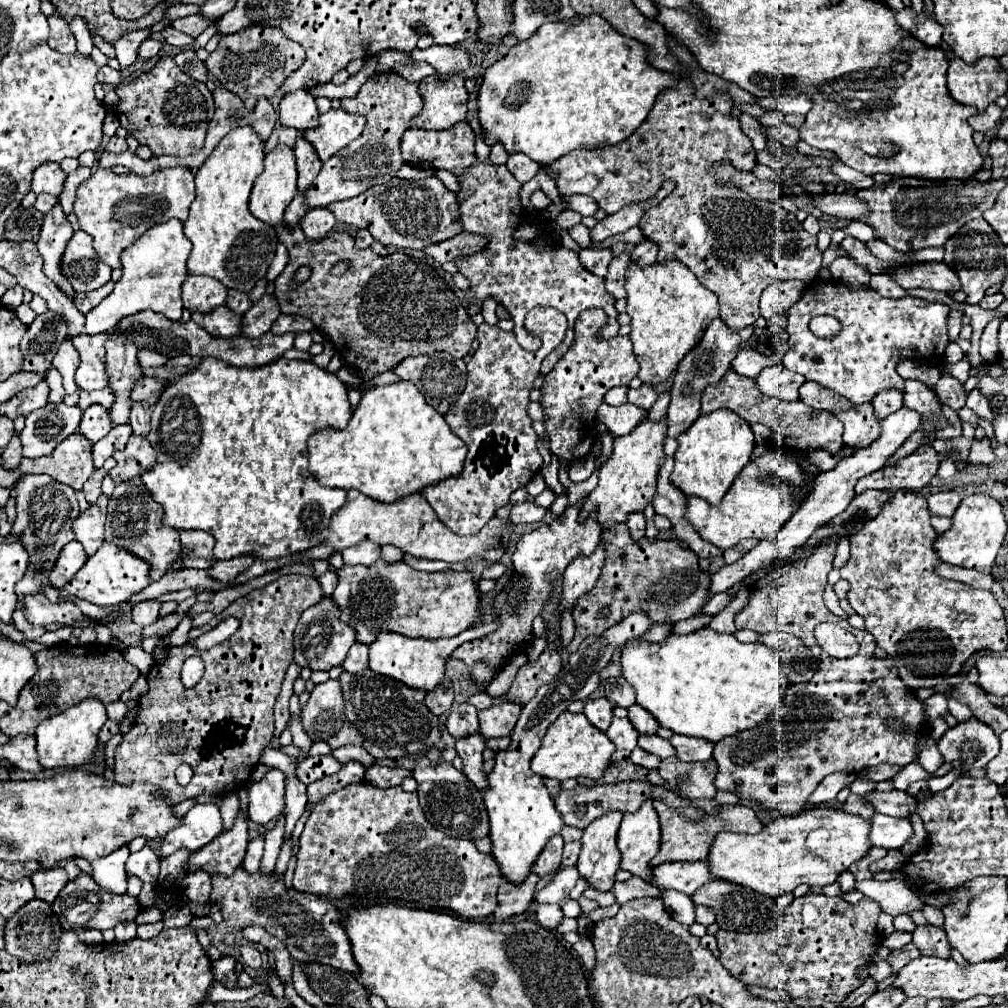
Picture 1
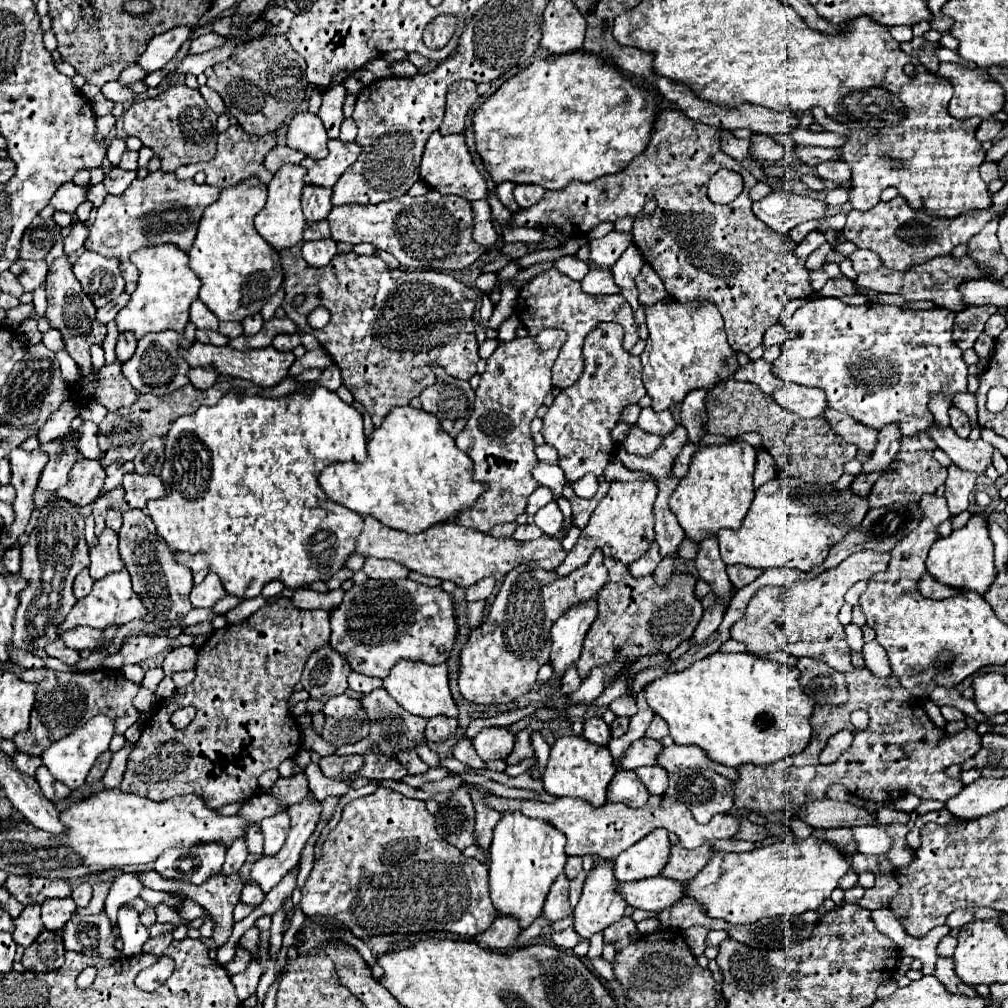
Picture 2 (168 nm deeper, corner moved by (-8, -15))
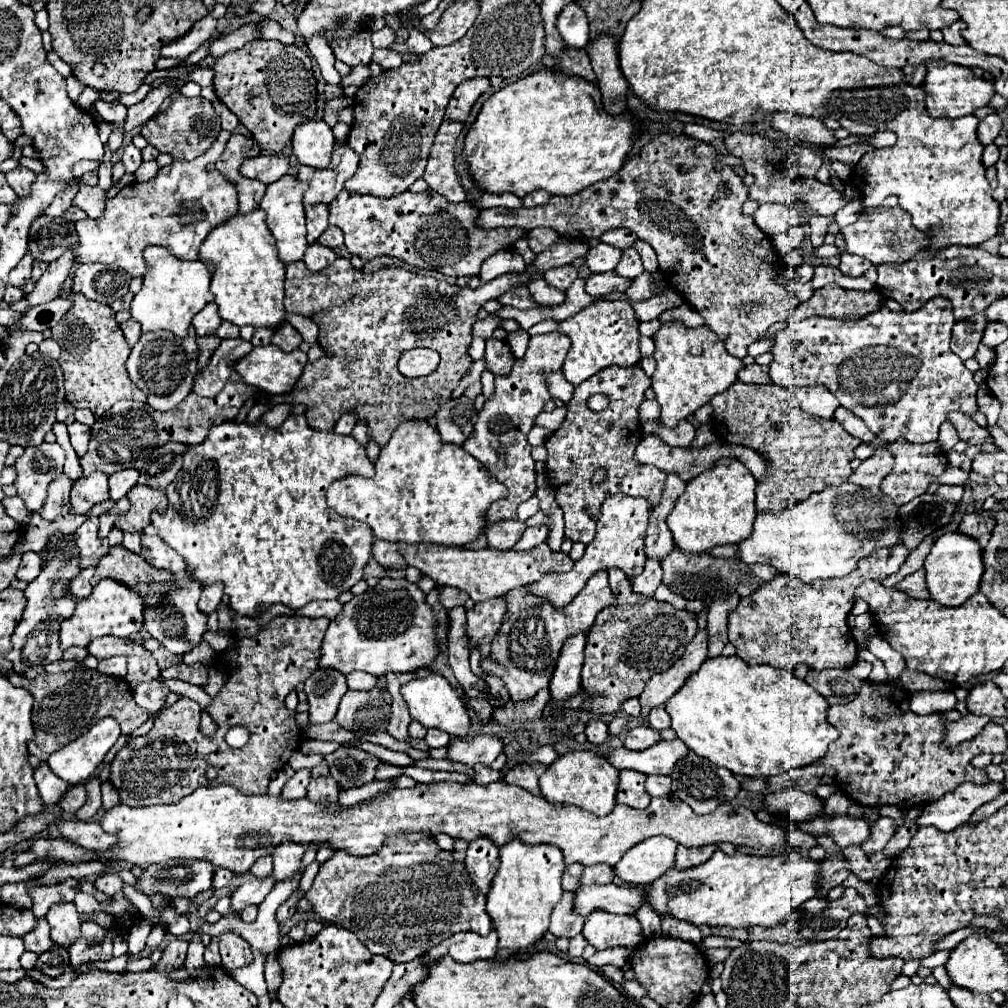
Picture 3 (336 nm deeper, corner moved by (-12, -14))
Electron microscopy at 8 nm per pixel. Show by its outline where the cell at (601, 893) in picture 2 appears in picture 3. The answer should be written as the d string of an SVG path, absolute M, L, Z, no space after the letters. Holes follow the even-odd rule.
M595 911L595 915L587 915L583 937L595 949L611 947L635 949L645 939L639 921L633 915L607 915L599 911Z

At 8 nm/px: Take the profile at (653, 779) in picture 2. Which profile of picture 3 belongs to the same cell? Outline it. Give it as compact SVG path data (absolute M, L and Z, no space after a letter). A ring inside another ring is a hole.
M651 775L647 777L647 793L651 797L661 797L661 795L667 795L671 793L671 777L663 777L663 775Z

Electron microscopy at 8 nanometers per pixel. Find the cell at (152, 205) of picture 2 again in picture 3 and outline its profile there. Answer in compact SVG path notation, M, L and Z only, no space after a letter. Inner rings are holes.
M221 130L209 151L193 161L175 161L163 167L153 181L131 183L113 199L107 199L103 217L77 221L79 247L75 263L107 263L129 271L131 277L145 275L143 249L149 245L165 245L179 259L201 259L199 247L211 229L219 227L237 213L237 191L219 171L207 171L207 163L219 159L231 133Z

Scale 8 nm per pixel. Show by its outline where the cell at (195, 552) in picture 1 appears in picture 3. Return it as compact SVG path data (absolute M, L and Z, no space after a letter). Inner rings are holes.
M145 533L141 537L141 547L143 547L143 559L147 563L151 563L153 567L159 567L159 569L169 569L173 571L175 575L177 573L185 573L185 567L183 567L183 557L179 553L175 553L171 547L167 547L167 543L163 543L159 539L159 535L155 533Z

